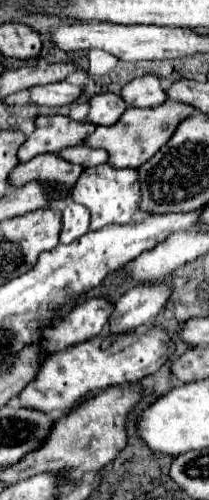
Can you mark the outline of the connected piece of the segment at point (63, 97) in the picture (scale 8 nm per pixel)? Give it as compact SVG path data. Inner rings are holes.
M62 80L46 86L34 86L30 90L30 100L38 106L64 106L78 102L80 94L82 94L82 86Z

